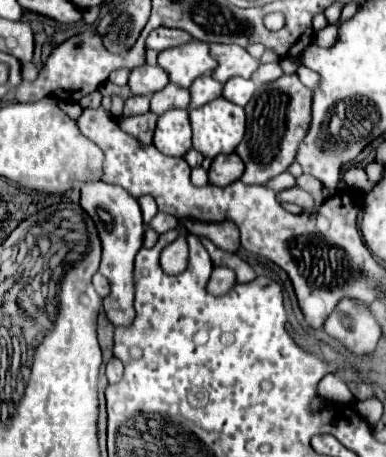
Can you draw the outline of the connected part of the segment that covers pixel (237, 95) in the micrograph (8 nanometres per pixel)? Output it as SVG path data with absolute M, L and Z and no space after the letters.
M233 77L223 85L223 97L235 105L245 107L245 103L251 99L251 95L255 93L257 85L251 79L241 79L241 77Z

